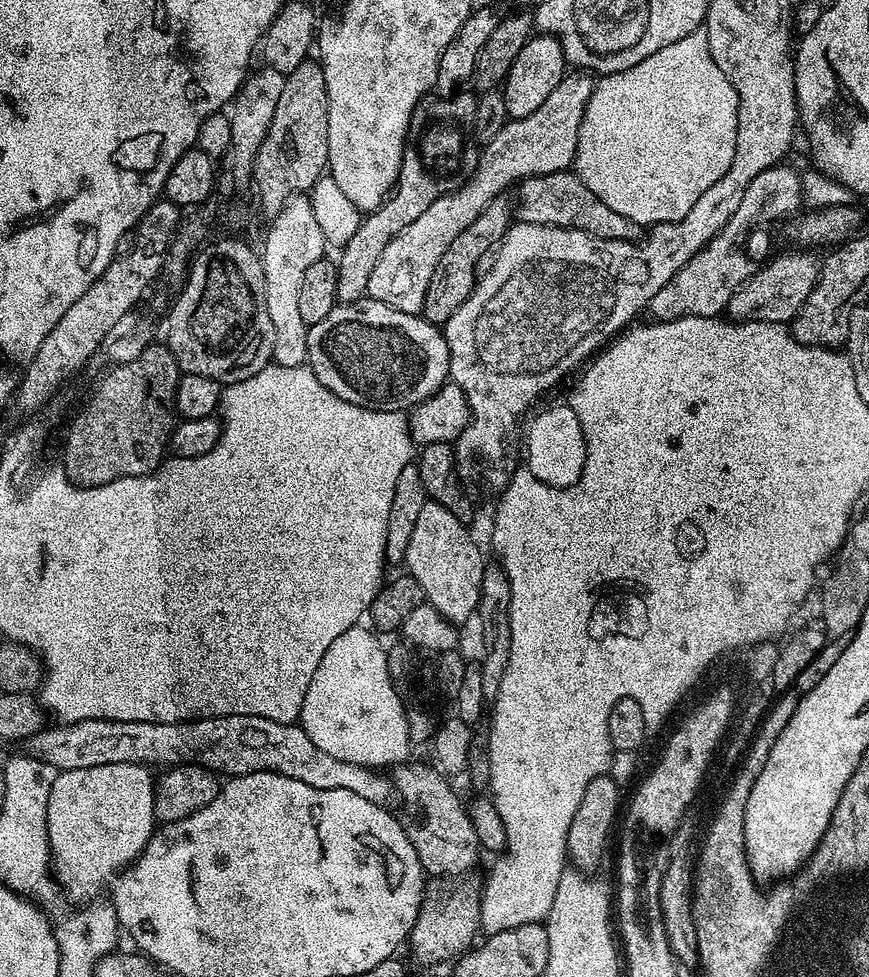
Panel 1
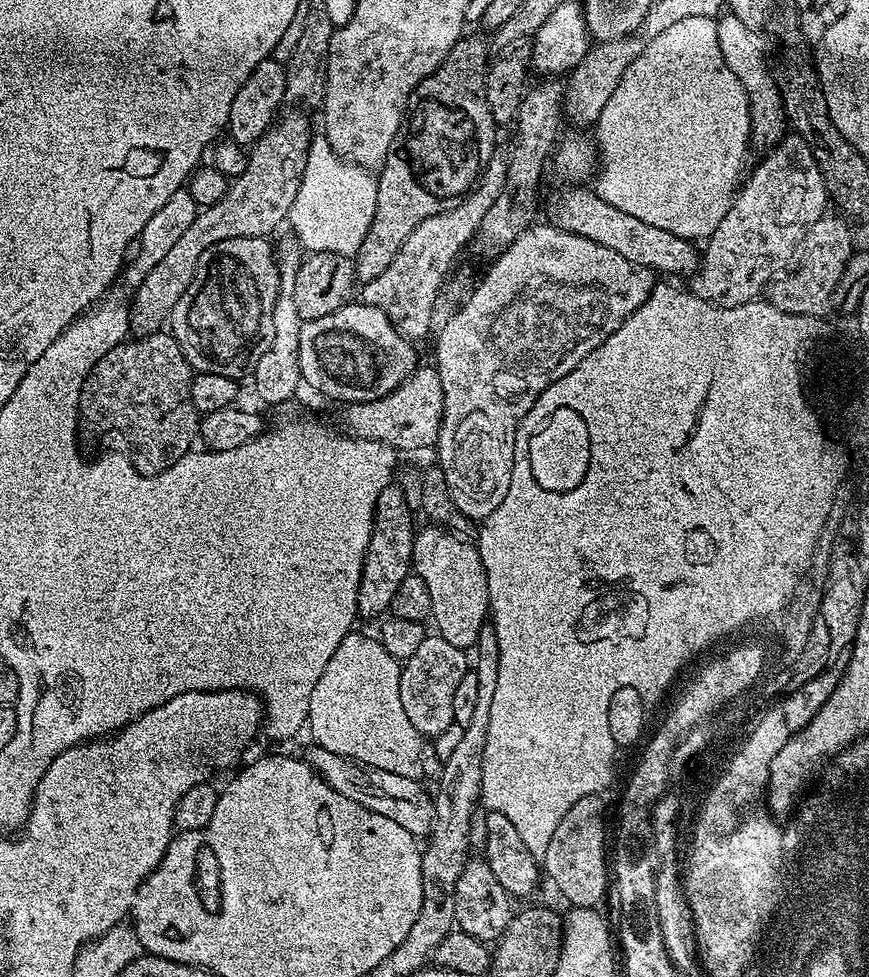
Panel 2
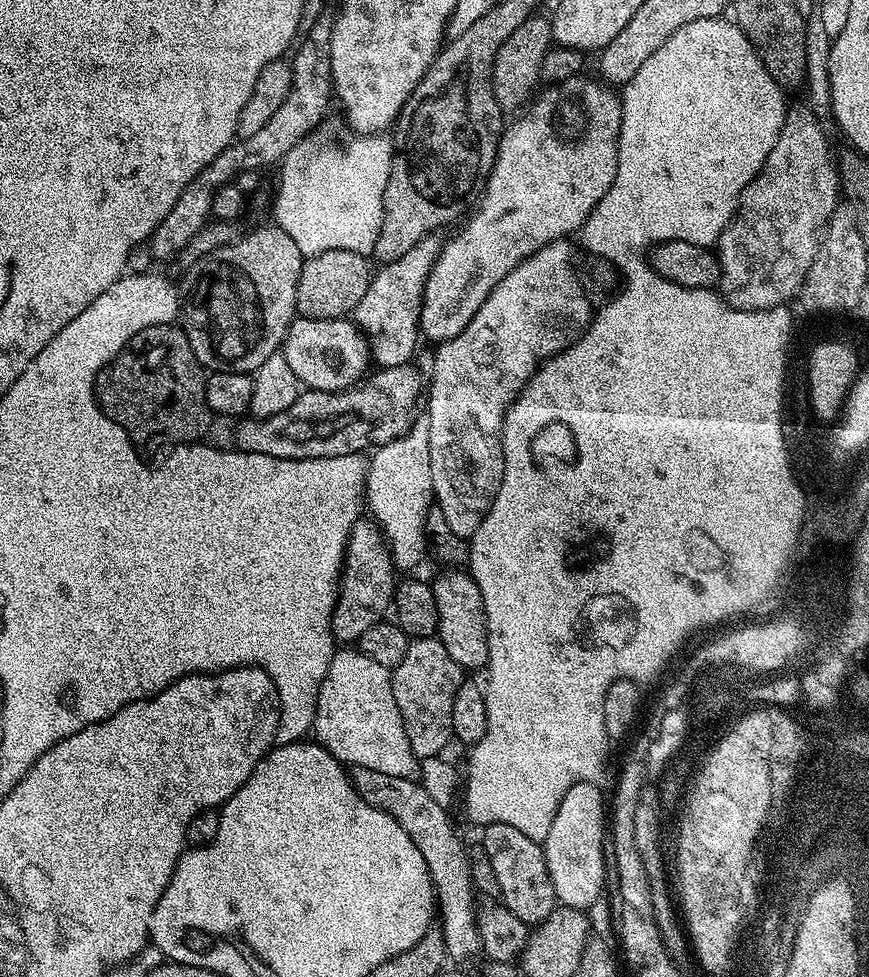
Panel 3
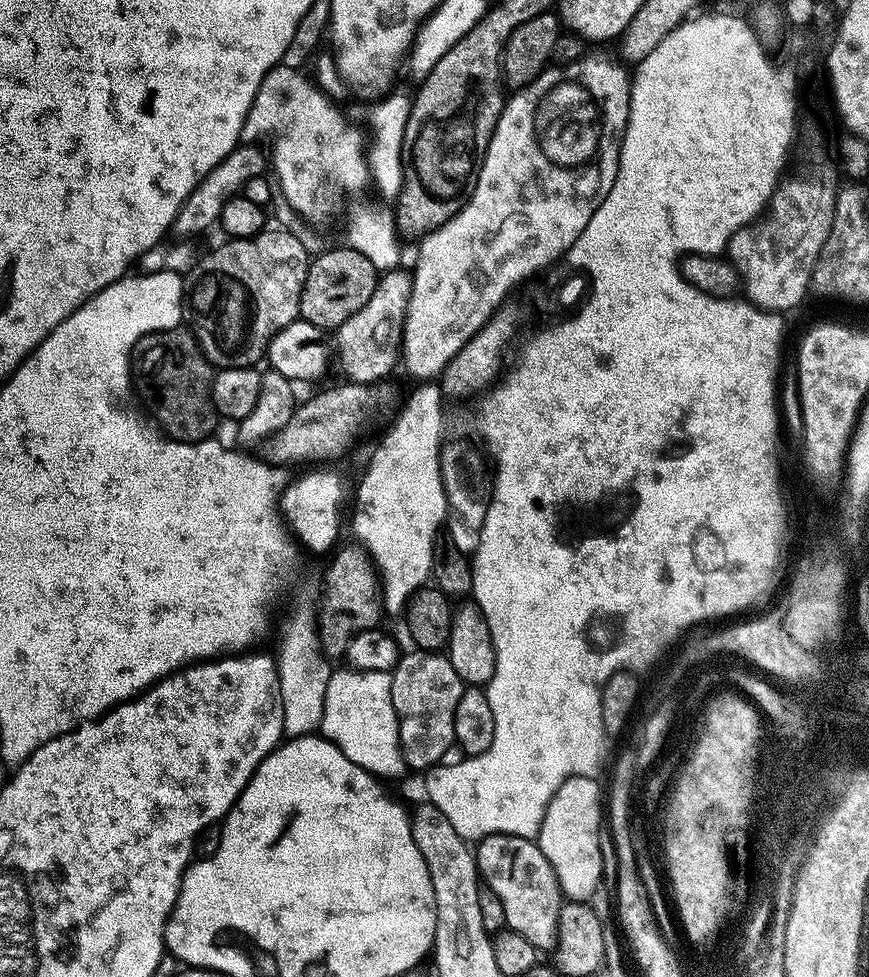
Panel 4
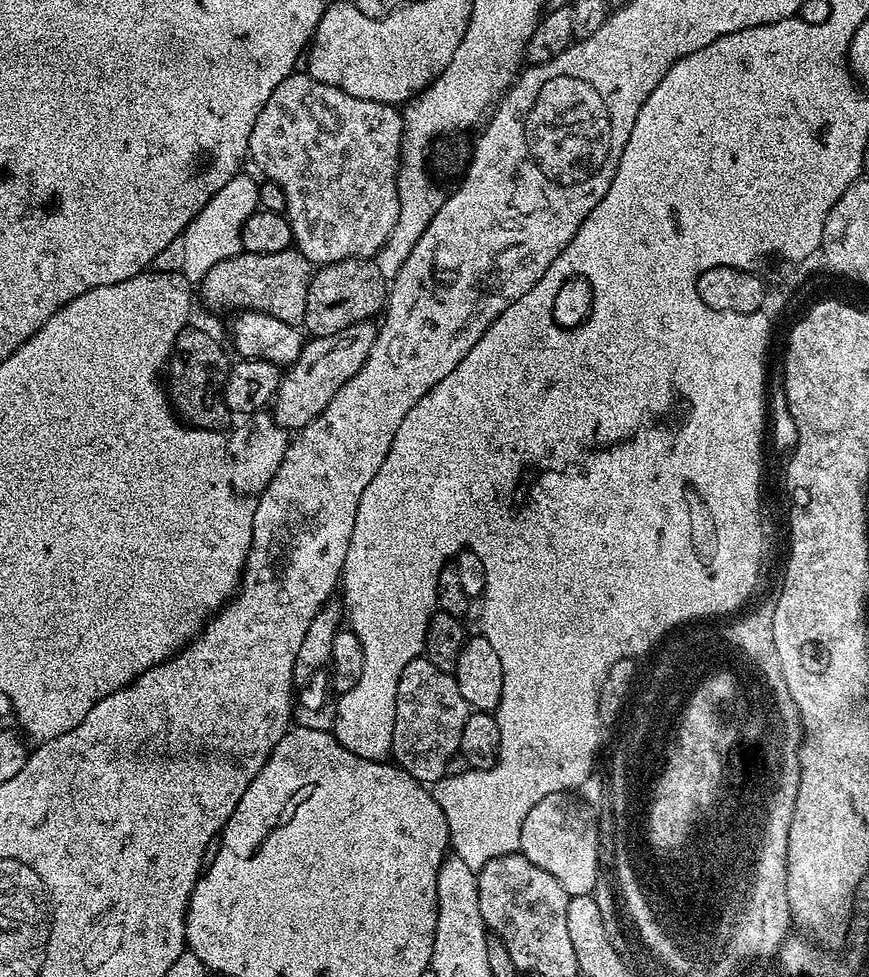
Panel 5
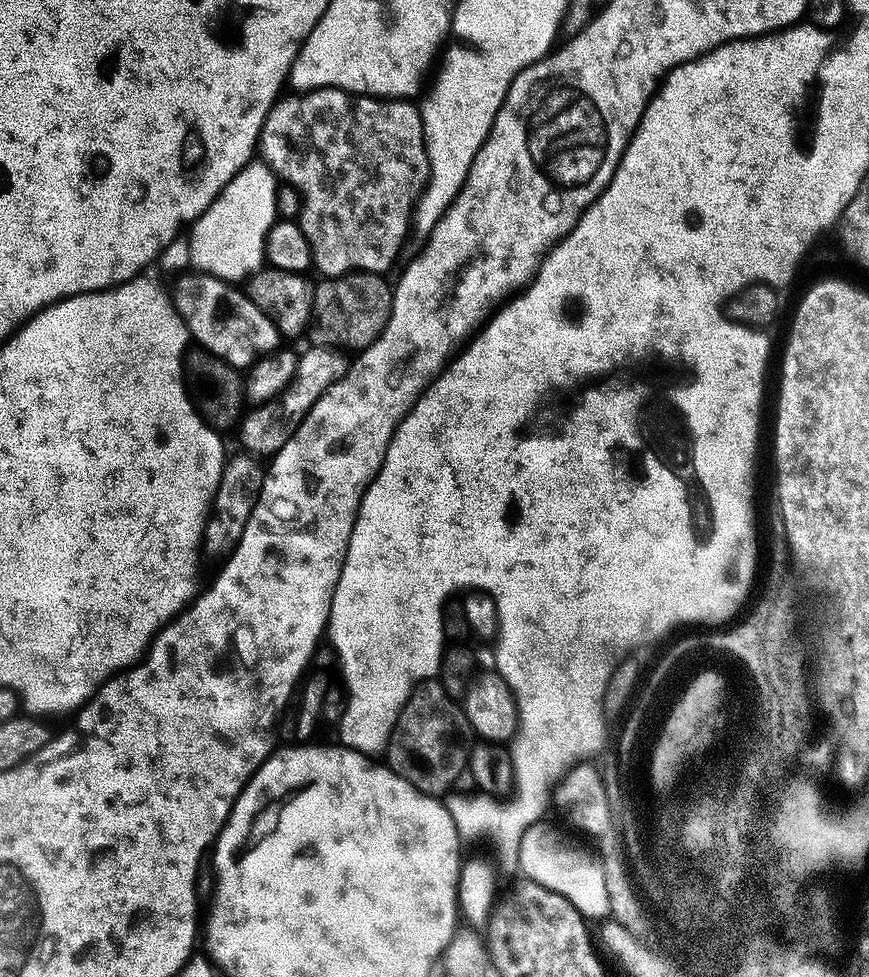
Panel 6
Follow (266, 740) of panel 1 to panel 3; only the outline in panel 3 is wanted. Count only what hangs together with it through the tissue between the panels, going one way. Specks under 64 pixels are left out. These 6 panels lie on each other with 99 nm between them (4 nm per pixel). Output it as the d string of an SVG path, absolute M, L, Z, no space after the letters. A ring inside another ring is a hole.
M353 767L350 775L352 784L356 788L357 794L370 806L390 814L406 834L410 834L410 842L418 846L418 854L426 858L428 872L432 875L432 886L436 893L438 903L438 927L444 933L444 945L448 951L449 961L472 960L477 955L481 955L480 931L476 925L477 905L472 905L474 899L474 889L471 880L470 866L468 865L468 853L466 844L460 841L460 836L456 833L456 828L452 825L452 820L448 817L449 809L445 805L439 804L417 781L406 781L405 778L394 778L393 775L380 774L377 770Z

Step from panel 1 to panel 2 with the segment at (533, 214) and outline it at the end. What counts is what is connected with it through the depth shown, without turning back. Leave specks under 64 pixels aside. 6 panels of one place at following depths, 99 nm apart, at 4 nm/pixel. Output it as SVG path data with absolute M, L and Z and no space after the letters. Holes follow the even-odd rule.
M568 187L572 188L558 189L548 204L546 220L555 228L590 238L590 242L598 242L598 246L606 246L614 250L614 254L622 254L626 262L634 262L639 268L648 268L653 274L673 272L676 276L688 278L699 267L701 253L692 245L695 243L689 237L650 226L650 222L641 222L638 218L623 213L616 206L610 206L610 202L603 200L591 187Z

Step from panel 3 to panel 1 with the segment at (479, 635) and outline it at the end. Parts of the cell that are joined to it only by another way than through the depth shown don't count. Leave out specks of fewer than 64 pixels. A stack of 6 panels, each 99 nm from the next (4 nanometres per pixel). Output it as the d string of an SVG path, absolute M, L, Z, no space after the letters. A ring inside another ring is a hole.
M425 499L414 521L414 534L410 534L410 546L406 546L403 562L407 575L412 576L418 586L422 586L425 601L456 626L477 615L486 565L475 538L468 531L469 525L460 522L444 505Z

